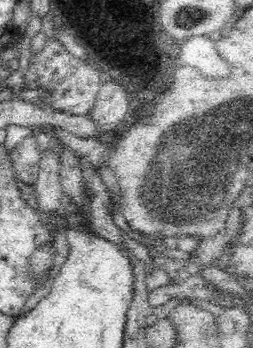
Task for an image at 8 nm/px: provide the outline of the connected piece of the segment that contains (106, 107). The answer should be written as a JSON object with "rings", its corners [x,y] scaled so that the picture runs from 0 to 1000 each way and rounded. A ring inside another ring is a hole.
{"rings":[[[411,224],[395,250],[375,307],[352,319],[352,339],[368,339],[395,388],[455,371],[490,348],[510,313],[510,267],[462,233],[423,233]]]}

